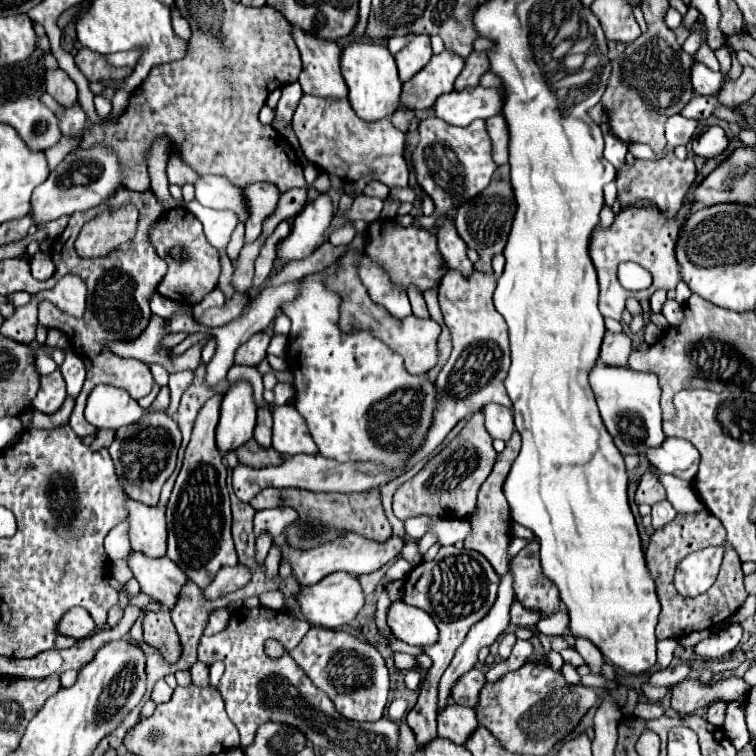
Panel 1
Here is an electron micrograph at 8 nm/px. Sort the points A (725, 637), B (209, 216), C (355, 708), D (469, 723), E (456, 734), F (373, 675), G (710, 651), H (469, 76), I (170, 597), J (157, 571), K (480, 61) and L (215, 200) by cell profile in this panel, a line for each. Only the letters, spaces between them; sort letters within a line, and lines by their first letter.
A G
B
C F
D E
H K
I J
L

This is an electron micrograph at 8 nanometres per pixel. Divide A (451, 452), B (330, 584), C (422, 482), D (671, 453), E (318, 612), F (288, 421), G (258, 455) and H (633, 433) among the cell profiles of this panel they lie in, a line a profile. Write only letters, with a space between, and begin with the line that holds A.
A C
B E
D
F
G
H

